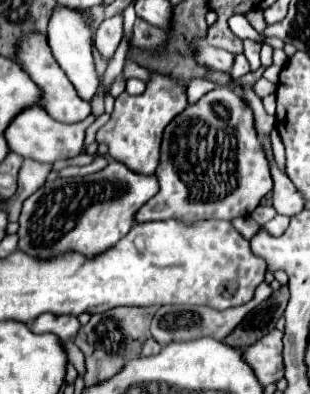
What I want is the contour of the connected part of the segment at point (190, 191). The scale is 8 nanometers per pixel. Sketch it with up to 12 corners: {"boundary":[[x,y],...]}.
{"boundary":[[221,88],[163,132],[135,216],[233,220],[273,188],[253,110]]}

